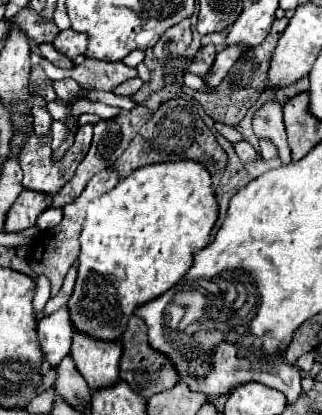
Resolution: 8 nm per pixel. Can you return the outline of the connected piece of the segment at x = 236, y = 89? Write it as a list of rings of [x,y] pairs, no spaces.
[[[286,17],[276,19],[274,25],[272,25],[272,31],[268,33],[268,37],[258,47],[252,47],[252,49],[244,51],[242,57],[232,65],[230,73],[222,79],[222,83],[218,87],[214,87],[214,91],[194,91],[194,89],[184,87],[186,95],[190,95],[192,99],[196,99],[214,121],[220,121],[220,123],[226,123],[226,125],[238,125],[244,119],[246,111],[256,103],[256,99],[262,93],[262,87],[266,83],[266,73],[268,73],[268,67],[270,67],[272,51],[276,47],[278,37],[286,29],[286,25],[288,25]]]

